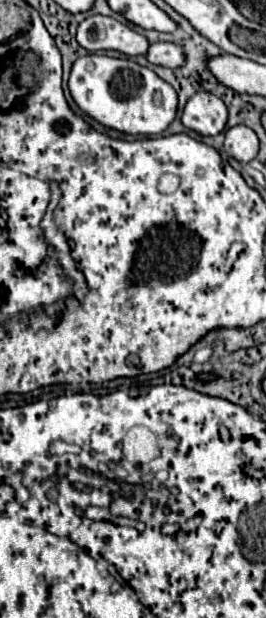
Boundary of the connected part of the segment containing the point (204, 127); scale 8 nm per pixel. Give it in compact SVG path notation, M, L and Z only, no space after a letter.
M200 91L188 99L182 123L198 135L218 135L226 127L226 117L228 109L224 101L212 93Z

